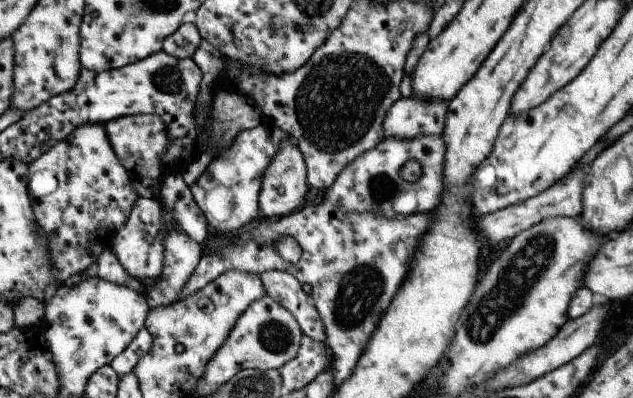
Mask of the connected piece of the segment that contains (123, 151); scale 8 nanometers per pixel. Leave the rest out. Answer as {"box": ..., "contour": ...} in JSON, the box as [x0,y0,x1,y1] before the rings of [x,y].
{"box":[104,114,167,180],"contour":[[[134,114],[121,116],[104,123],[107,141],[115,153],[119,163],[126,169],[130,177],[147,177],[160,180],[162,176],[161,157],[167,147],[167,128],[162,119],[151,114]]]}

